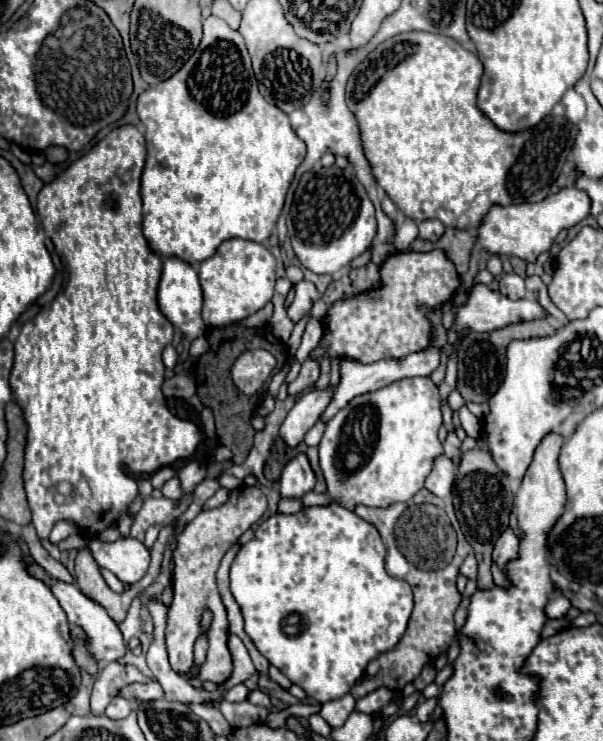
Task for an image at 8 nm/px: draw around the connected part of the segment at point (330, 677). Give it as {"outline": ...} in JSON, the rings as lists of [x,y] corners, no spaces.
{"outline":[[[328,505],[328,507],[304,507],[300,513],[296,515],[280,515],[276,513],[274,517],[266,519],[258,529],[256,529],[256,539],[246,543],[240,553],[236,555],[232,569],[230,569],[230,591],[236,597],[236,603],[242,609],[242,617],[244,617],[244,631],[246,635],[252,639],[252,643],[256,645],[256,649],[270,661],[270,665],[278,667],[294,685],[300,685],[312,699],[316,699],[318,703],[326,703],[326,701],[334,701],[344,697],[346,693],[350,693],[350,689],[354,687],[356,679],[364,673],[368,661],[372,661],[374,657],[378,657],[380,653],[392,649],[400,637],[406,631],[410,613],[412,613],[412,589],[406,581],[394,579],[386,573],[384,569],[384,559],[386,559],[386,547],[380,539],[380,533],[366,521],[362,521],[356,513],[350,513],[348,509],[342,509],[340,505]]]}

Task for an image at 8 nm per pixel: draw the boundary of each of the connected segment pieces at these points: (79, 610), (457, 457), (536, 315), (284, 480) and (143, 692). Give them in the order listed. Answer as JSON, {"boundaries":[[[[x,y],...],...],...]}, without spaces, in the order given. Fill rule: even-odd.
{"boundaries":[[[[24,555],[24,557],[22,557],[22,565],[26,567],[26,571],[28,571],[32,577],[44,581],[44,583],[50,587],[50,591],[54,593],[54,597],[58,599],[58,603],[60,603],[62,609],[66,611],[68,623],[80,625],[80,627],[86,631],[88,649],[90,649],[90,653],[94,653],[94,657],[98,657],[98,661],[112,663],[112,661],[120,661],[120,659],[126,655],[126,643],[124,643],[124,639],[122,639],[122,633],[120,633],[118,625],[110,619],[110,615],[108,615],[98,603],[90,601],[74,583],[64,583],[64,581],[58,581],[58,579],[50,577],[50,573],[48,573],[44,567],[40,567],[32,557]]],[[[448,433],[446,441],[444,441],[444,453],[448,459],[452,459],[452,463],[458,467],[460,461],[462,461],[462,455],[460,455],[460,439],[454,435],[454,433]]],[[[474,285],[470,289],[470,297],[468,297],[468,303],[464,307],[458,309],[458,319],[456,319],[456,325],[454,329],[460,331],[464,327],[472,329],[472,331],[484,331],[484,333],[490,333],[490,331],[496,331],[496,329],[502,329],[502,327],[508,327],[508,325],[514,325],[514,323],[520,323],[520,321],[534,321],[534,319],[542,319],[546,317],[548,313],[540,307],[538,301],[530,301],[530,299],[518,299],[518,301],[512,301],[508,299],[506,295],[498,293],[498,291],[492,291],[488,289],[486,285]]],[[[298,455],[282,471],[280,497],[282,499],[302,499],[302,495],[312,491],[314,485],[316,485],[316,477],[308,463],[308,457]]],[[[146,681],[146,683],[128,685],[126,689],[122,689],[122,695],[126,699],[142,697],[144,701],[152,701],[152,699],[162,699],[164,697],[164,691],[162,691],[162,687],[160,687],[158,681]]]]}

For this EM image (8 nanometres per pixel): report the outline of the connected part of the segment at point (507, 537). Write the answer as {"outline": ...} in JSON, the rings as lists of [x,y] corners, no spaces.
{"outline":[[[506,529],[506,533],[502,533],[502,537],[498,537],[496,545],[494,545],[494,553],[492,553],[492,561],[502,569],[502,573],[506,573],[506,567],[510,561],[518,559],[518,537],[512,533],[512,529]]]}

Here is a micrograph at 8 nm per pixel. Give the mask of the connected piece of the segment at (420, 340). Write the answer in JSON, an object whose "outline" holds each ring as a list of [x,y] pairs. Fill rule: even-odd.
{"outline":[[[396,251],[384,259],[380,267],[380,285],[376,289],[368,289],[350,299],[340,299],[332,303],[328,315],[320,321],[324,327],[320,345],[316,345],[310,353],[318,361],[326,355],[328,359],[354,359],[358,363],[374,363],[380,359],[402,359],[408,353],[424,351],[432,345],[432,323],[428,319],[428,311],[450,301],[458,287],[460,275],[456,273],[456,267],[446,251]]]}

